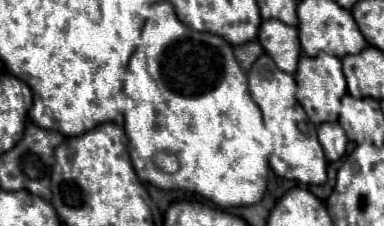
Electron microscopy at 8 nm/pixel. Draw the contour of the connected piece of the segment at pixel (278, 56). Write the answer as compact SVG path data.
M265 20L259 30L259 42L283 72L295 74L297 60L301 58L297 28L287 26L279 20Z

